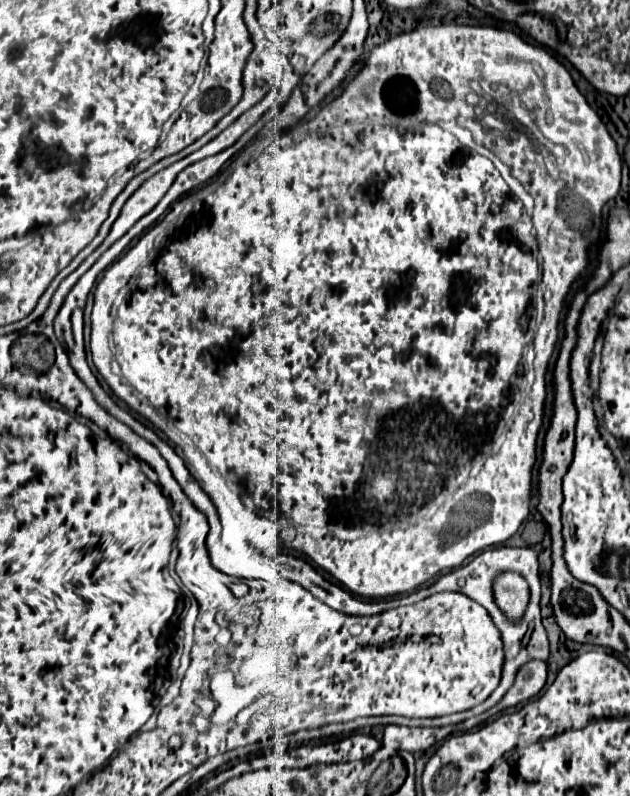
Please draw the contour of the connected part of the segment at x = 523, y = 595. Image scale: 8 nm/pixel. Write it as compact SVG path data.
M502 572L498 580L494 580L494 598L510 622L520 622L530 600L530 590L520 574Z

